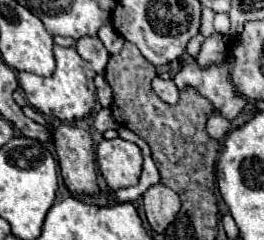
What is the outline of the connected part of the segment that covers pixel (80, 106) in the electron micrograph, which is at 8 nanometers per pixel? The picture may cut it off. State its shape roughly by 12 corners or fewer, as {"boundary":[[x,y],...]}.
{"boundary":[[54,47],[56,71],[18,73],[28,105],[82,119],[96,103],[96,73],[72,47]]}

